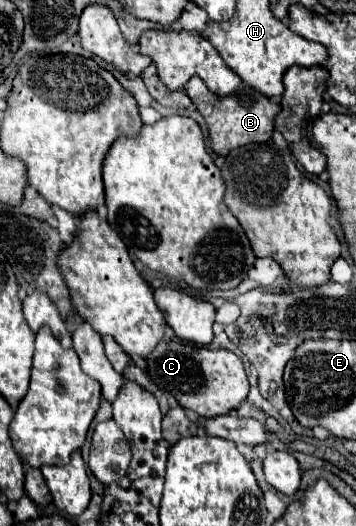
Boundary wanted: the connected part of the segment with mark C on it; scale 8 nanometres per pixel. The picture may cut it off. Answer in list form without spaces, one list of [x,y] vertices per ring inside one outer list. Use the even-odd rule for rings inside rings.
[[[158,342],[158,346],[148,354],[146,364],[148,378],[160,390],[174,396],[182,408],[192,410],[204,418],[228,414],[246,400],[250,390],[244,364],[230,350],[210,350],[204,346],[180,342]]]

